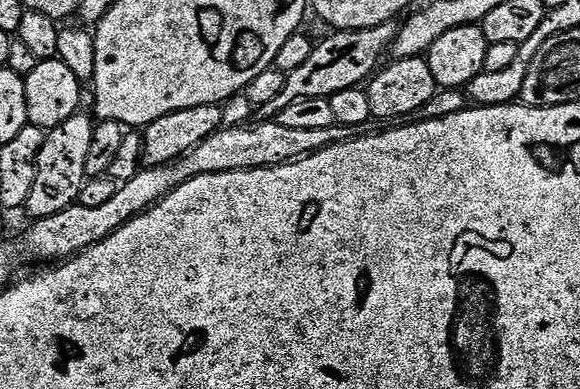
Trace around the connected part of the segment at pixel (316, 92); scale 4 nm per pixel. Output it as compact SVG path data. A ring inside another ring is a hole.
M391 23L375 25L371 29L332 32L332 37L327 37L314 46L301 67L286 74L287 86L281 91L281 95L277 95L277 99L269 99L269 103L258 106L258 116L263 119L275 119L281 111L285 111L285 107L289 107L289 103L293 103L293 99L330 98L337 91L362 86L380 68L384 60L383 52L386 54L390 50L396 32L396 26Z

